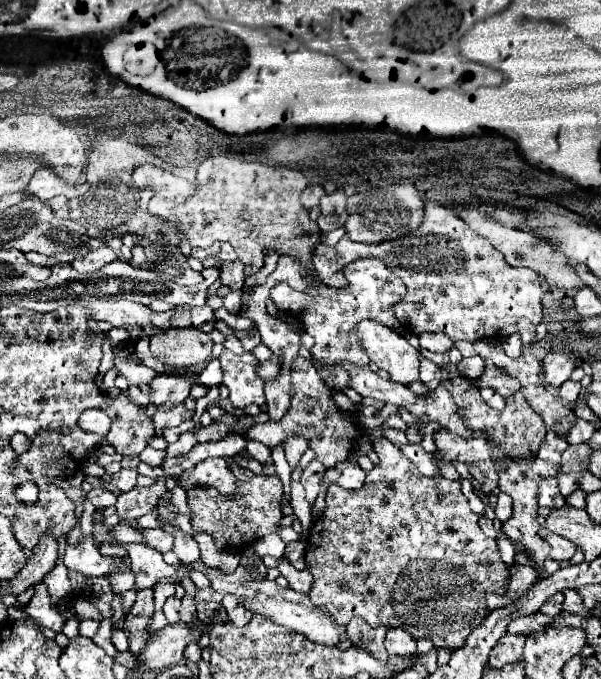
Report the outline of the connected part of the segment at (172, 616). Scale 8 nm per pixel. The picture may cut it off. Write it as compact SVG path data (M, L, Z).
M170 596L170 598L164 602L164 614L166 614L166 618L168 618L170 624L178 622L178 610L180 610L180 604L182 604L182 600L176 598L176 596Z

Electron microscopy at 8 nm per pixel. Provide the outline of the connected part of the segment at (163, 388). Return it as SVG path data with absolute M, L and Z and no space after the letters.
M168 372L162 376L156 376L150 382L150 402L160 408L172 408L188 398L188 392L192 388L194 374L188 372Z

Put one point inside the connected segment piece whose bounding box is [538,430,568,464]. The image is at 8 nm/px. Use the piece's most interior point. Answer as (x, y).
(552, 447)

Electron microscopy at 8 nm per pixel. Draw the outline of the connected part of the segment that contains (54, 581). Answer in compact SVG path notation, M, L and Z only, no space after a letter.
M67 534L59 540L58 561L55 567L45 575L42 582L50 594L52 603L57 605L68 598L73 592L68 578L68 569L63 563L64 552L67 548Z

